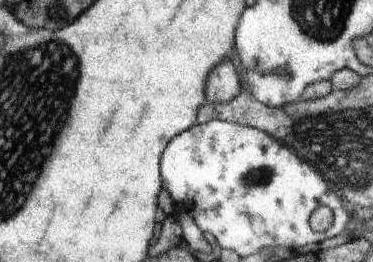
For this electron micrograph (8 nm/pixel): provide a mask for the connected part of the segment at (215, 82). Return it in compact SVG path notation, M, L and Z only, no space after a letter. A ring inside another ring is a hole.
M224 60L211 72L205 87L205 96L213 104L228 103L241 92L241 81L231 60Z

